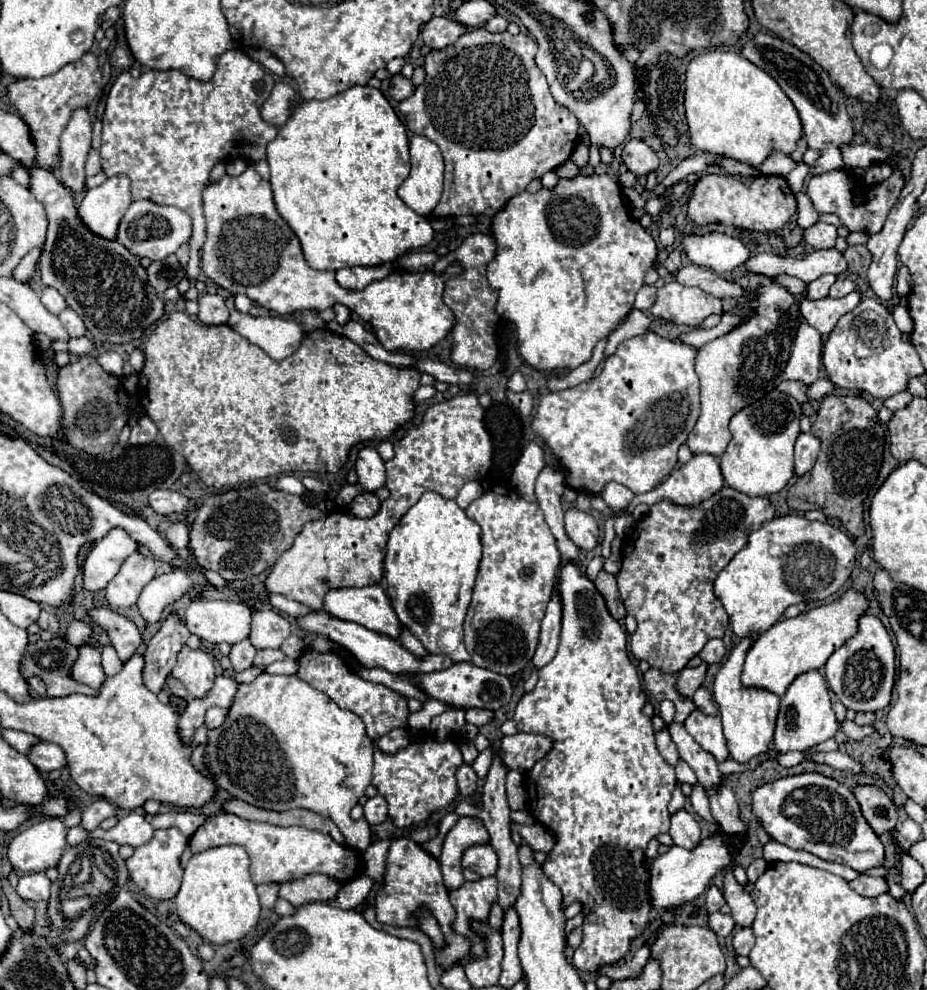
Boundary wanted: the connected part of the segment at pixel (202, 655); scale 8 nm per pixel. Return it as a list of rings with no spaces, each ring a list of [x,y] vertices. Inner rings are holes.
[[[183,646],[177,656],[177,664],[171,670],[171,676],[181,680],[193,698],[201,698],[211,690],[215,680],[213,656],[201,648],[193,650],[189,646]]]

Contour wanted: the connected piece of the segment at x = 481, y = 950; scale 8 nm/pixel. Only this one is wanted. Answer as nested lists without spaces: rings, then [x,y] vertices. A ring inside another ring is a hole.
[[[479,878],[475,882],[465,882],[457,890],[449,890],[449,900],[455,908],[455,920],[451,924],[455,934],[461,934],[471,940],[469,956],[455,962],[457,966],[463,966],[467,962],[479,960],[485,954],[485,938],[481,934],[475,934],[471,930],[471,922],[487,922],[491,904],[497,898],[497,880],[491,878]]]

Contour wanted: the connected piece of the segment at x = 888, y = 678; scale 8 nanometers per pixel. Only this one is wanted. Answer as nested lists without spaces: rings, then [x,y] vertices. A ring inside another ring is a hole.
[[[863,614],[857,624],[857,634],[851,636],[839,650],[829,656],[825,664],[825,680],[845,708],[855,712],[875,712],[889,706],[891,702],[895,650],[887,628],[877,616]]]

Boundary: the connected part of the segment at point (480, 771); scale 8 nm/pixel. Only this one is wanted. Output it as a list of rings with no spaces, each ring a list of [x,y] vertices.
[[[485,748],[485,750],[479,752],[479,756],[475,758],[475,762],[471,764],[473,770],[475,770],[475,774],[477,774],[479,778],[485,778],[485,776],[487,776],[491,760],[493,760],[493,750],[491,750],[491,748]]]

